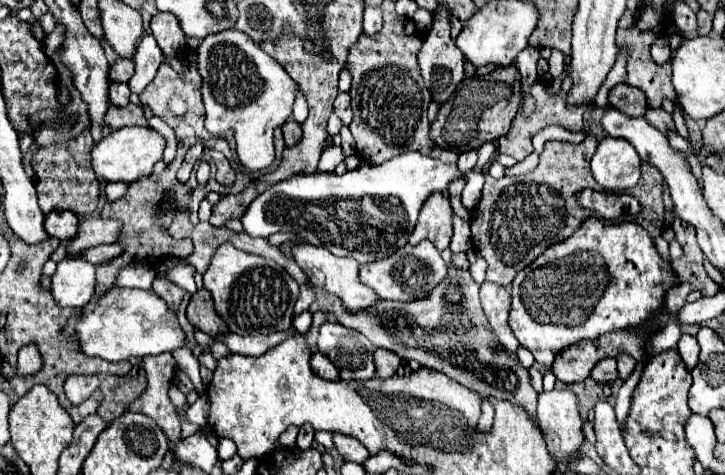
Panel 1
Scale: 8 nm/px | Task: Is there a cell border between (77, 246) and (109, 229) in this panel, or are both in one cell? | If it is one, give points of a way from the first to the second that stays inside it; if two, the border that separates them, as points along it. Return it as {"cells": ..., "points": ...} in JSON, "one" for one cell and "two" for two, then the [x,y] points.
{"cells":"one","points":[[93,239]]}

